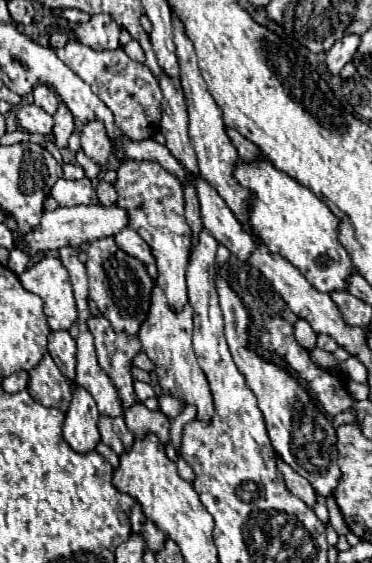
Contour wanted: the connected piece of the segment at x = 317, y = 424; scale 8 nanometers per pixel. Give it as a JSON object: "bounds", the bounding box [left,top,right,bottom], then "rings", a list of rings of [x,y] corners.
{"bounds":[217,277,341,497],"rings":[[[217,277],[217,291],[221,299],[221,309],[225,317],[225,335],[233,361],[237,369],[243,373],[247,387],[257,397],[257,405],[265,417],[273,449],[295,473],[299,473],[313,485],[317,495],[331,497],[341,477],[337,465],[337,449],[335,449],[337,435],[333,425],[329,423],[325,413],[317,409],[311,395],[303,387],[299,387],[299,383],[287,371],[265,361],[247,347],[247,329],[249,329],[247,309],[243,307],[241,299],[233,293],[233,289],[227,285],[227,281],[223,281],[221,277]]]}

